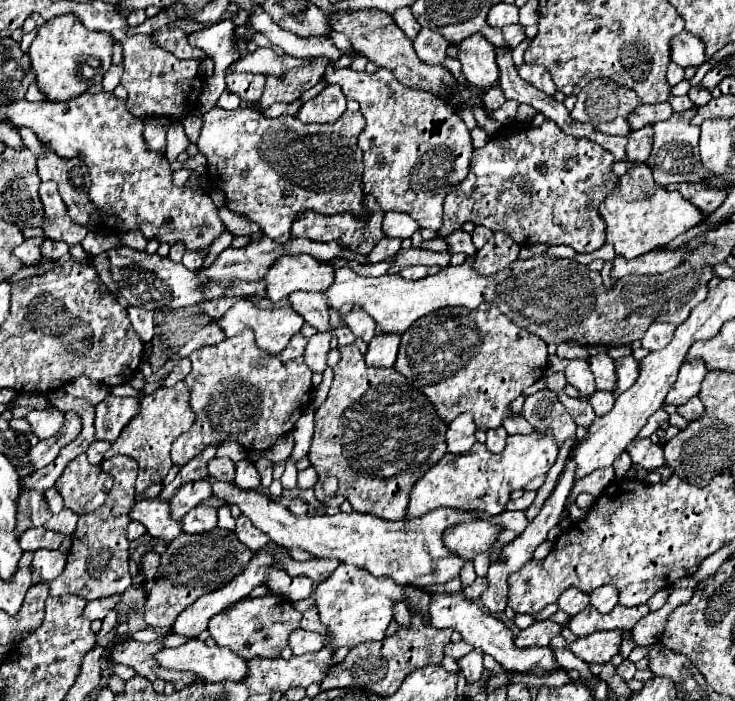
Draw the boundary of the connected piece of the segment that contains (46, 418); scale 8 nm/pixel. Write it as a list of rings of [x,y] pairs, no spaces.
[[[48,408],[48,410],[32,410],[26,414],[26,420],[32,428],[32,432],[40,438],[40,440],[46,440],[46,438],[52,438],[62,422],[64,422],[64,412],[60,410],[54,410],[54,408]]]

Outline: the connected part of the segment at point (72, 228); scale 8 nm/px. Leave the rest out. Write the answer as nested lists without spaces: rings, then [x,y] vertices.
[[[54,182],[40,184],[40,200],[44,204],[44,218],[42,218],[44,236],[50,240],[62,240],[68,246],[80,244],[82,238],[88,234],[88,228],[78,226],[70,220],[66,204],[62,204],[58,186],[54,186]]]

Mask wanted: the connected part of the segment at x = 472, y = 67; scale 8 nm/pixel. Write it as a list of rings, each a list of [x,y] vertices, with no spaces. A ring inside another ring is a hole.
[[[472,34],[458,48],[462,74],[470,84],[490,88],[498,82],[496,50],[482,34]]]

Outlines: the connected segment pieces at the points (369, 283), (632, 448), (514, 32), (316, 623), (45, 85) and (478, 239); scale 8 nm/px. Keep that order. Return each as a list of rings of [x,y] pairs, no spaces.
[[[546,254],[528,258],[528,260],[516,260],[504,270],[498,270],[496,274],[482,276],[474,272],[472,264],[462,266],[448,266],[440,270],[436,276],[426,276],[422,280],[404,280],[402,276],[380,276],[380,278],[362,278],[350,268],[340,268],[334,280],[334,286],[324,292],[330,308],[342,308],[344,304],[354,304],[362,310],[366,310],[376,324],[382,326],[382,332],[388,334],[404,334],[418,318],[446,306],[464,306],[464,308],[478,308],[482,302],[492,302],[500,306],[500,310],[512,320],[518,322],[518,326],[526,326],[532,334],[538,334],[546,344],[562,344],[562,342],[578,342],[582,346],[628,346],[634,340],[640,340],[648,326],[652,322],[672,322],[674,326],[680,326],[686,322],[694,306],[698,306],[708,296],[708,282],[716,278],[710,264],[698,264],[692,266],[688,262],[678,264],[676,268],[654,274],[654,276],[626,276],[622,280],[616,280],[612,288],[608,290],[602,282],[600,272],[590,270],[588,266],[566,260],[566,258],[550,258]]]
[[[634,440],[628,446],[628,454],[634,464],[640,464],[646,470],[656,470],[664,466],[664,450],[660,444],[652,444],[650,440]]]
[[[522,24],[504,26],[502,32],[504,32],[504,40],[506,40],[512,48],[516,48],[516,46],[526,38],[526,34],[524,34],[524,26],[522,26]]]
[[[310,608],[310,610],[304,612],[302,622],[300,622],[300,628],[302,628],[302,630],[310,630],[310,632],[318,632],[318,634],[322,634],[326,640],[330,638],[330,632],[328,632],[328,628],[320,622],[316,608]]]
[[[74,14],[56,16],[38,28],[28,52],[36,72],[36,84],[48,94],[48,100],[54,102],[84,94],[90,86],[100,84],[106,70],[112,66],[112,46],[114,38],[110,38],[110,34],[84,28]]]
[[[476,226],[476,228],[474,228],[474,232],[472,232],[474,248],[476,248],[476,250],[480,250],[480,248],[488,242],[488,238],[490,238],[492,234],[494,234],[494,232],[490,232],[486,226]]]

